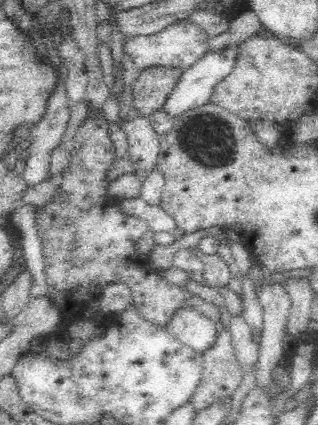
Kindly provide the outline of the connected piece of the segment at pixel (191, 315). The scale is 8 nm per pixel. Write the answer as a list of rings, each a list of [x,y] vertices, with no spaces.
[[[183,306],[170,317],[165,328],[181,344],[189,346],[195,352],[203,353],[217,341],[218,332],[215,324],[216,322],[195,308]]]

